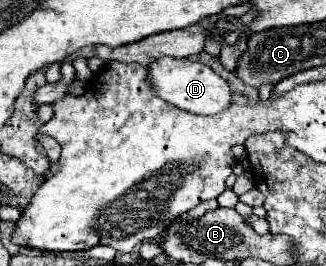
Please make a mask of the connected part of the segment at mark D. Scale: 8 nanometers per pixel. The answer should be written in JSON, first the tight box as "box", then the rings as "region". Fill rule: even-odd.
{"box":[149,59,231,115],"region":[[[157,59],[157,63],[149,65],[149,83],[155,95],[191,113],[215,115],[227,109],[227,105],[231,103],[231,91],[227,81],[219,77],[211,67],[191,59]]]}

